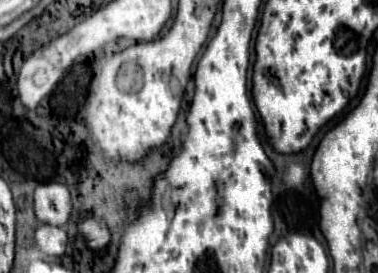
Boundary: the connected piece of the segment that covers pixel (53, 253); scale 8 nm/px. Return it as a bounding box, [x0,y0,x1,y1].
[35,223,67,257]

